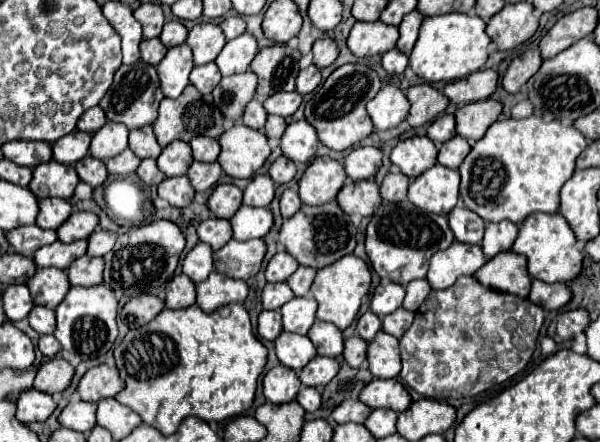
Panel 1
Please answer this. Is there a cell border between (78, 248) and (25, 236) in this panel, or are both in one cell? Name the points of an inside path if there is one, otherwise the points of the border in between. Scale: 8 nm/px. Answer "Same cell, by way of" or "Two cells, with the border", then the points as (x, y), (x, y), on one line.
Two cells, with the border (33, 258), (37, 249), (41, 249), (45, 245), (51, 245), (51, 243), (56, 243), (58, 240)

